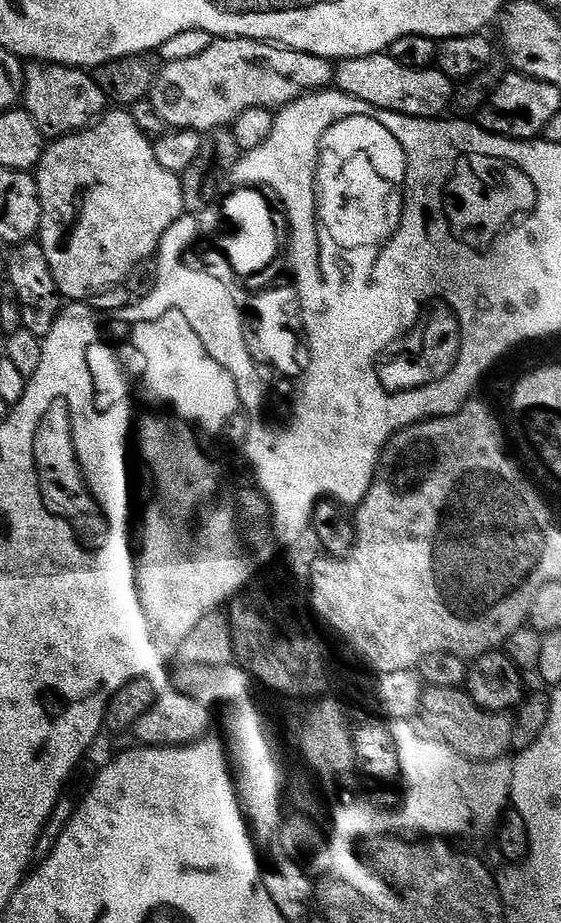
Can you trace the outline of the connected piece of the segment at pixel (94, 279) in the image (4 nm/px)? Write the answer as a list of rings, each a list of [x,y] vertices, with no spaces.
[[[109,111],[99,123],[81,131],[79,134],[64,134],[61,140],[56,140],[53,144],[51,141],[45,147],[39,168],[35,169],[34,172],[36,191],[39,192],[42,202],[42,222],[38,233],[38,243],[46,254],[46,262],[50,262],[50,270],[54,274],[54,282],[58,286],[61,297],[67,299],[69,296],[72,300],[84,300],[87,296],[96,296],[99,292],[104,292],[107,288],[122,283],[143,260],[148,260],[151,256],[153,259],[159,253],[160,243],[166,234],[166,230],[170,230],[170,226],[174,226],[185,215],[186,205],[181,177],[170,174],[170,170],[165,170],[162,162],[158,162],[153,141],[151,139],[148,141],[148,136],[140,129],[139,122],[128,113],[131,111],[116,111],[120,112]]]

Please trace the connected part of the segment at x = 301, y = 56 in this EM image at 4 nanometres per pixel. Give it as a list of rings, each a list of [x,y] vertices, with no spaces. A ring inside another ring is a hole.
[[[239,38],[213,39],[210,50],[198,58],[173,60],[161,67],[156,85],[150,93],[150,105],[168,123],[169,129],[192,128],[201,134],[211,134],[227,129],[236,123],[240,116],[255,108],[279,110],[295,103],[301,96],[327,89],[334,80],[334,64],[320,56],[305,52],[294,52],[262,40],[241,40]]]

